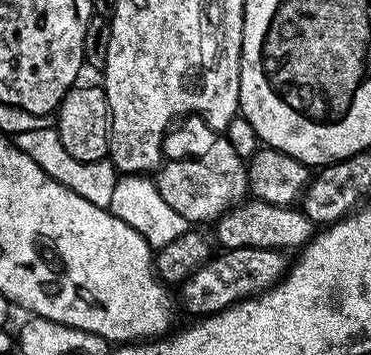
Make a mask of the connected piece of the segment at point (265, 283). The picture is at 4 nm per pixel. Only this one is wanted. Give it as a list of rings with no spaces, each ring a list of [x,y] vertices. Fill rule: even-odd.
[[[244,247],[227,249],[219,254],[219,257],[218,254],[211,256],[210,260],[204,263],[204,267],[192,271],[192,275],[180,286],[182,301],[191,313],[191,318],[201,319],[214,313],[223,313],[237,301],[247,301],[249,297],[265,293],[285,277],[288,268],[287,254],[280,249]]]

